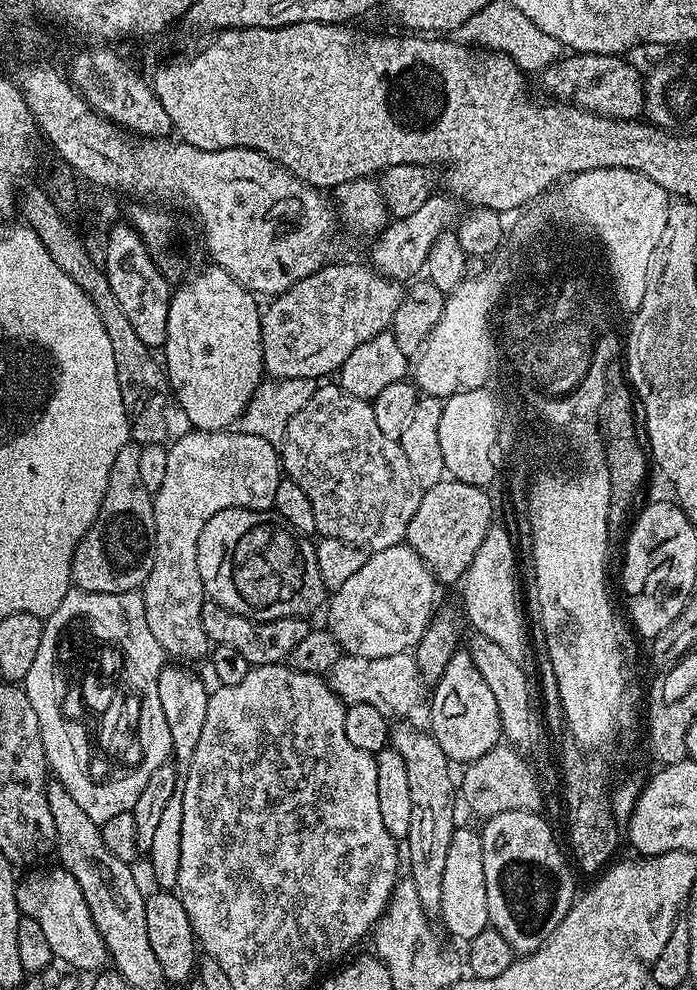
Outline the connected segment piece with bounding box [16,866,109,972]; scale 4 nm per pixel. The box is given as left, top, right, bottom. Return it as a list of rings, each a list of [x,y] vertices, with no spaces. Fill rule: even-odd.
[[[53,866],[49,872],[32,872],[25,880],[23,877],[16,885],[16,904],[19,906],[21,913],[31,914],[42,926],[53,957],[60,959],[61,956],[70,967],[81,968],[84,972],[90,971],[91,968],[97,967],[96,969],[99,969],[101,967],[101,965],[99,966],[100,960],[107,961],[109,959],[108,948],[92,921],[90,906],[86,906],[78,882],[74,882],[74,878],[65,868]]]

